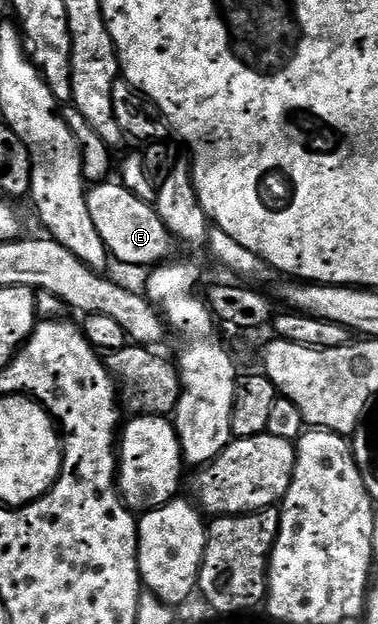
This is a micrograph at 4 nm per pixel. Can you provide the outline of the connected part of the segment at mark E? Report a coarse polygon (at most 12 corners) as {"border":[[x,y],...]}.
{"border":[[122,183],[87,194],[108,254],[155,267],[173,234],[150,201]]}

